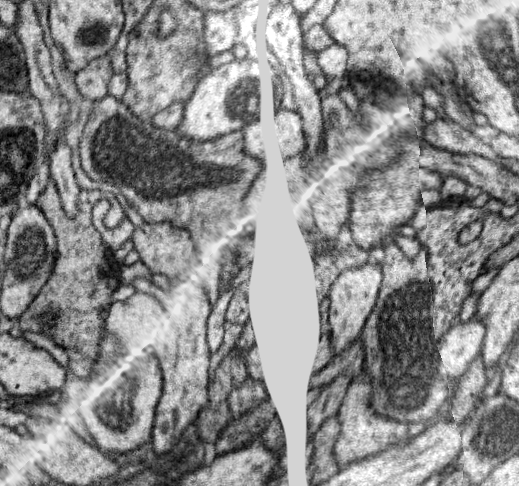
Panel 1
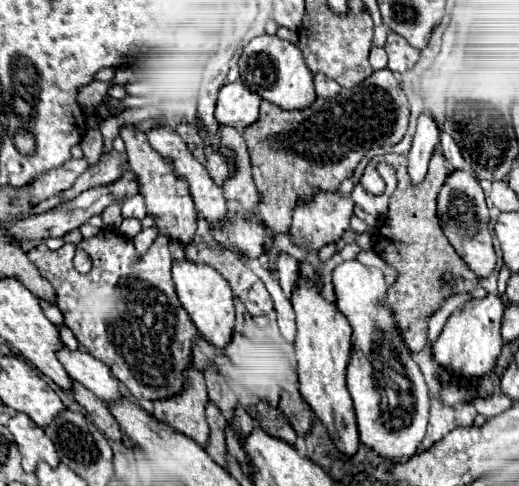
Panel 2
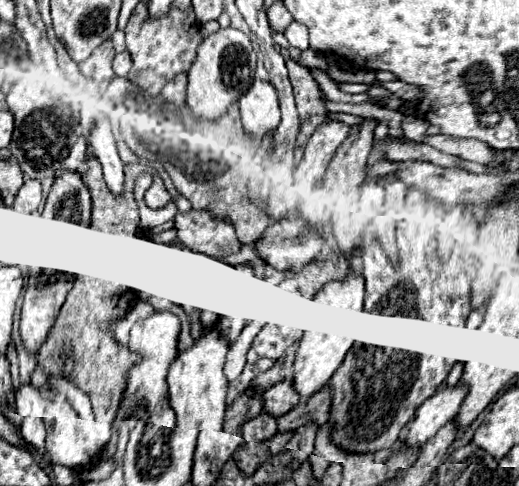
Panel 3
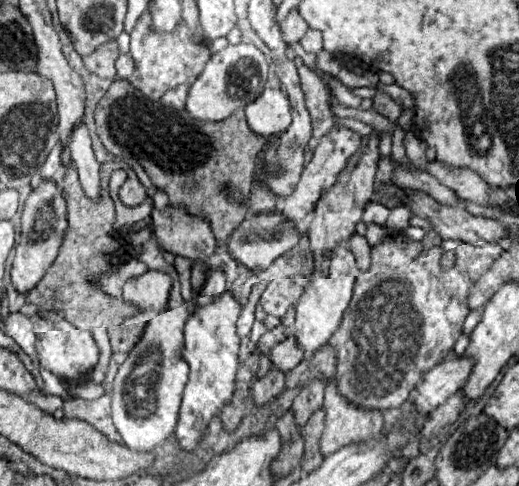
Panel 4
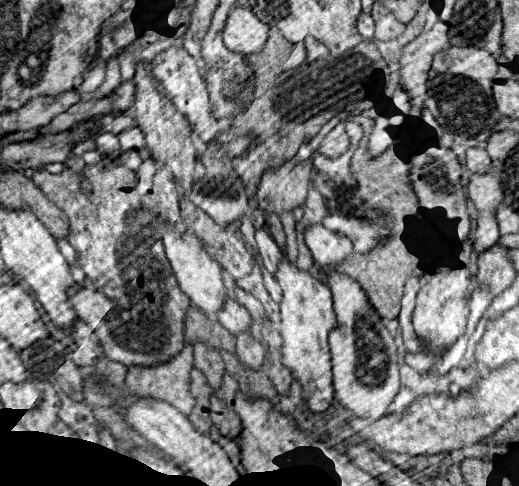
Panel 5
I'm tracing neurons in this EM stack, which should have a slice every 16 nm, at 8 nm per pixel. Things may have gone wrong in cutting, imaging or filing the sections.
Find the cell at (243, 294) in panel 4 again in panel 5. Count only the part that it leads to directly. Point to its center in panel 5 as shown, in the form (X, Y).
(267, 249)

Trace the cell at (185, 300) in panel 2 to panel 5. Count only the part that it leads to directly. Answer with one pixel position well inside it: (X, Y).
(198, 276)

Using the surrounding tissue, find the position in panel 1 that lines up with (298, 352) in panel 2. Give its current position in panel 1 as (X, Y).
(206, 362)

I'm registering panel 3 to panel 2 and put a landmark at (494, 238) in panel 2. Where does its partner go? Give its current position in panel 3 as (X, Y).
(21, 295)

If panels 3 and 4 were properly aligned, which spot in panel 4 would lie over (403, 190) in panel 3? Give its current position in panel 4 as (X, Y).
(405, 215)

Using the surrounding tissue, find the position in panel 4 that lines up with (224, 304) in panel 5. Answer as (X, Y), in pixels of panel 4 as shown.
(295, 343)

